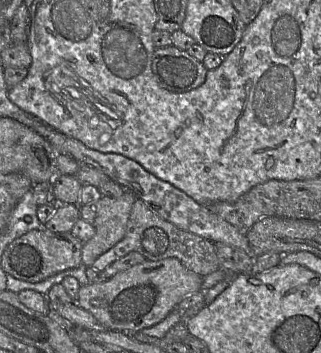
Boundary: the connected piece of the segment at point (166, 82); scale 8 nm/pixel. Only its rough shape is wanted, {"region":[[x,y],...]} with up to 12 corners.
{"region":[[174,45],[155,48],[152,71],[176,93],[199,87],[208,72]]}

